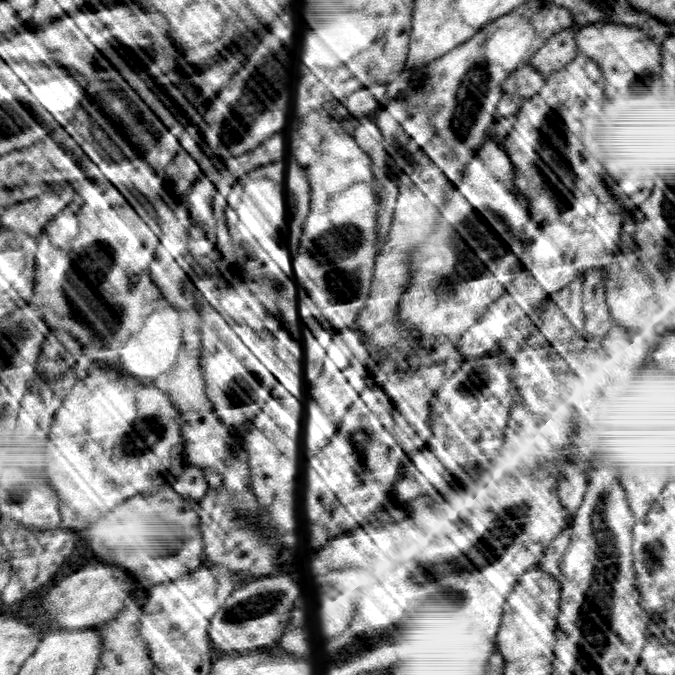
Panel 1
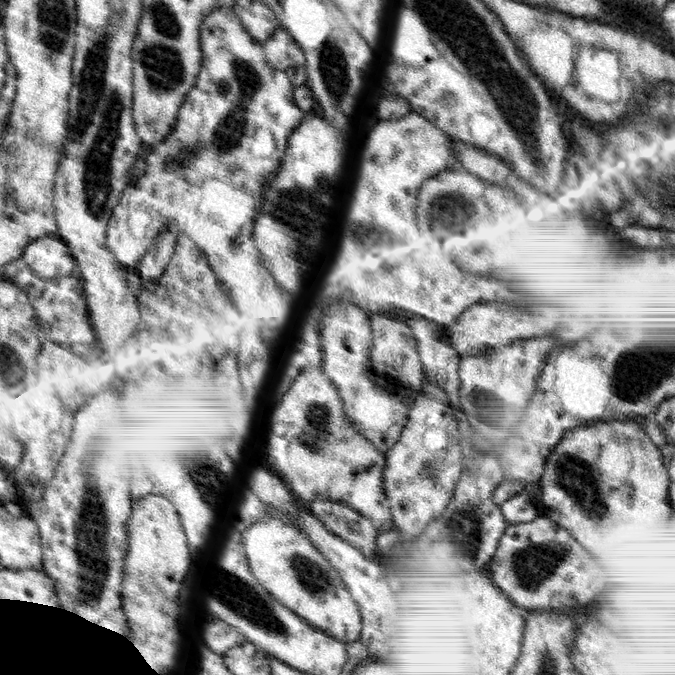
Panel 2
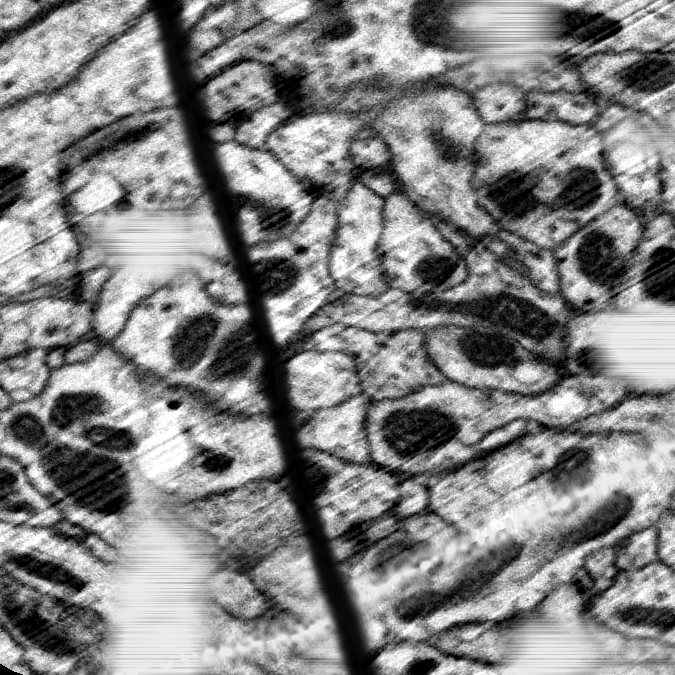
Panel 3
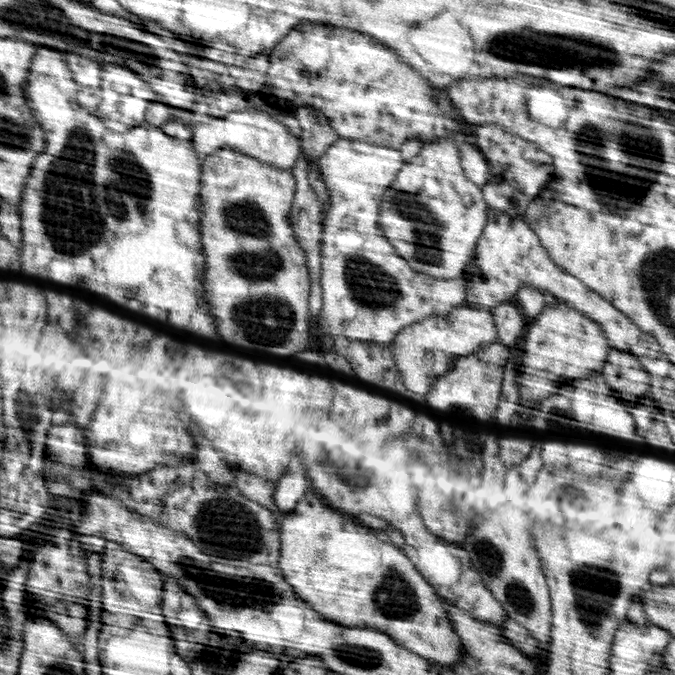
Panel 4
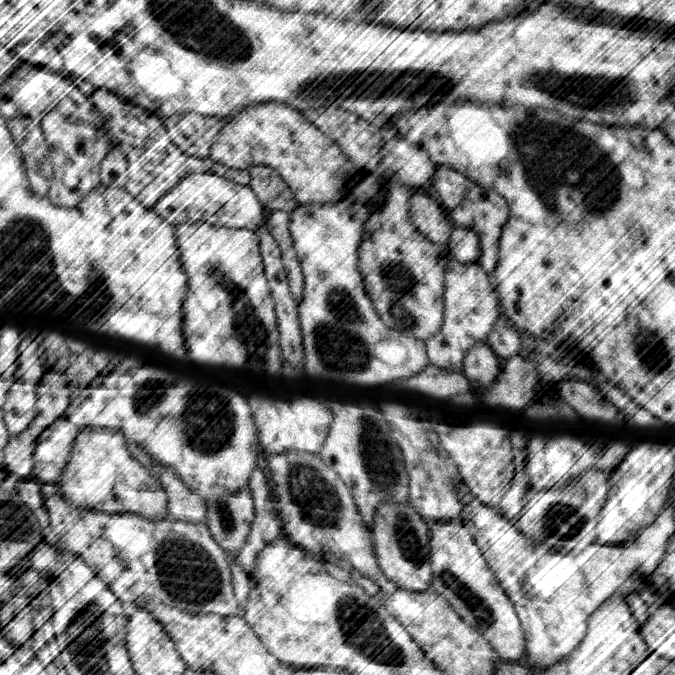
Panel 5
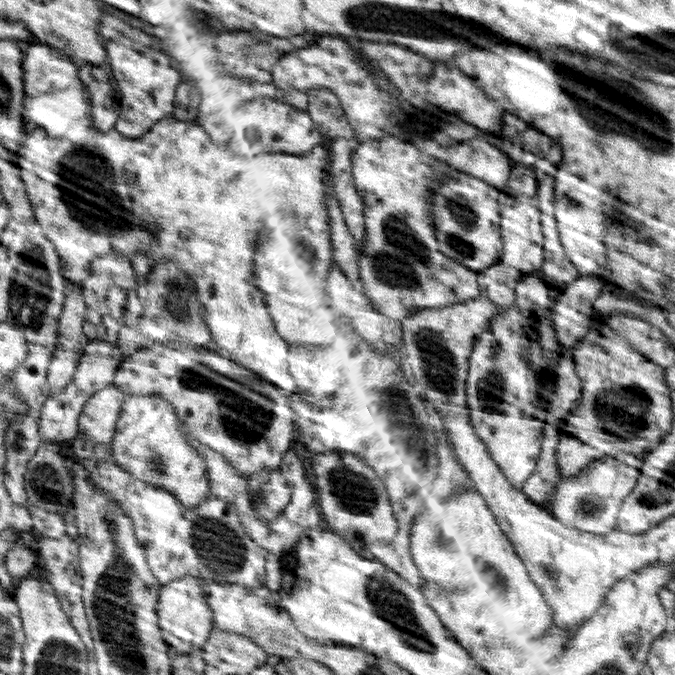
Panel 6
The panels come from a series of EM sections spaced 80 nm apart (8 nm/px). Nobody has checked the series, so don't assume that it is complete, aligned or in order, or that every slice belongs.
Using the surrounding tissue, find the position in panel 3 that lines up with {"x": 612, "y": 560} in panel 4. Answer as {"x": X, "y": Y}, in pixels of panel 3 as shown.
{"x": 656, "y": 251}

